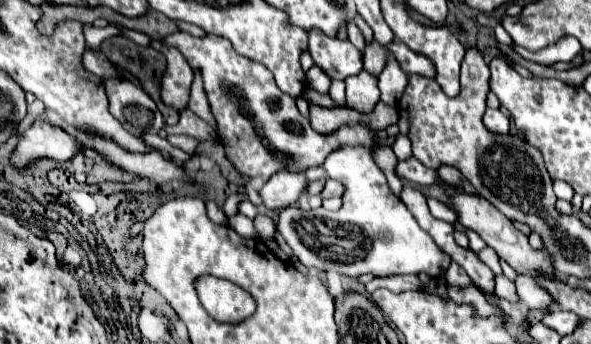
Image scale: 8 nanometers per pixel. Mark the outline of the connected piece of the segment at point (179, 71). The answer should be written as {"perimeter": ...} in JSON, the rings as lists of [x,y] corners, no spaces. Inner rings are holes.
{"perimeter":[[[151,40],[150,46],[160,53],[164,53],[168,59],[168,67],[166,67],[166,73],[162,79],[162,101],[166,105],[172,105],[178,111],[186,109],[190,85],[194,79],[192,67],[188,65],[184,55],[176,47],[156,40]]]}

